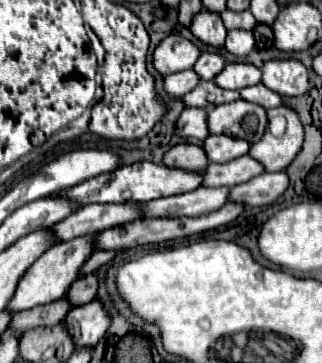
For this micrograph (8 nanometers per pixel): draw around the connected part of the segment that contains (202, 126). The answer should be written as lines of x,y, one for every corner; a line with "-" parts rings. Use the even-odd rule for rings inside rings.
185,107
175,125
175,133
179,137
193,137
193,139
203,141
209,135
207,111
201,107

